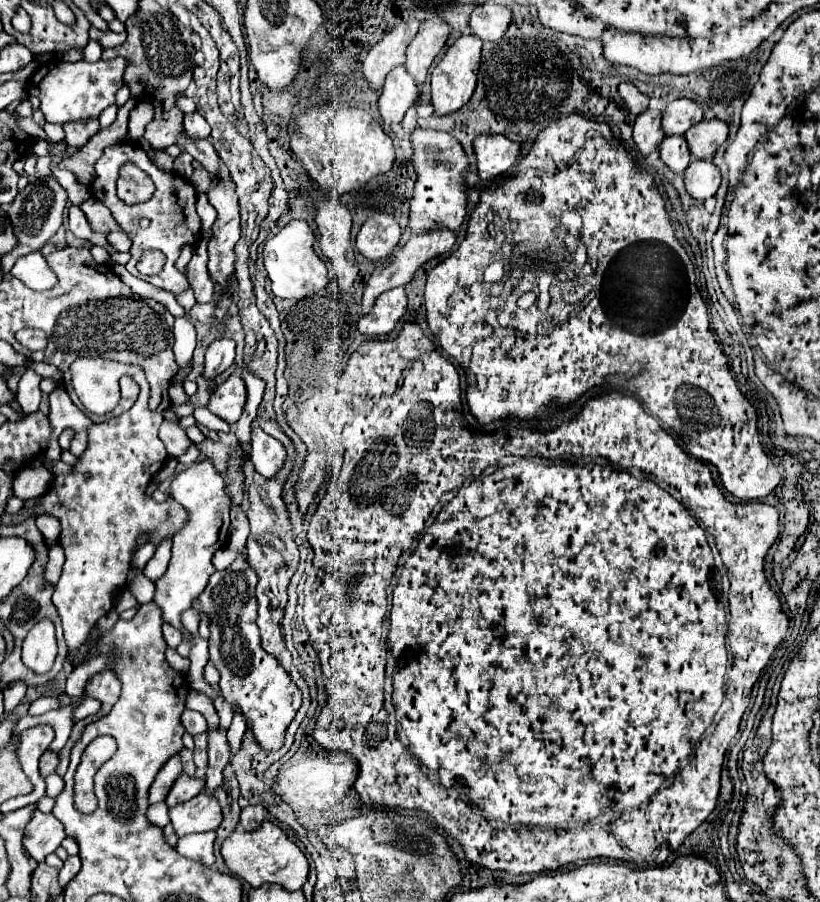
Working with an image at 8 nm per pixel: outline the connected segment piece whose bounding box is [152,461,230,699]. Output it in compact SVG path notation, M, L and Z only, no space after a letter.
M198 461L190 465L186 471L178 473L172 479L170 487L172 497L188 511L188 519L184 527L174 535L174 545L172 545L172 559L168 565L168 571L156 579L156 593L154 593L154 603L162 611L162 619L176 629L182 631L184 637L192 641L190 649L190 669L188 669L188 681L194 689L210 695L216 699L218 691L212 689L210 685L204 685L204 665L208 663L208 641L198 637L197 634L188 633L182 623L180 615L192 607L192 601L204 591L210 575L216 571L212 565L212 555L222 549L228 543L228 527L230 527L230 505L228 505L228 495L224 493L224 479L216 471L216 467L210 461Z

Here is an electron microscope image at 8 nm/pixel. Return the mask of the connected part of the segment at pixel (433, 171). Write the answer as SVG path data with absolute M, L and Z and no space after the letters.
M416 129L410 137L414 149L414 167L418 181L414 187L414 197L410 201L408 231L410 233L428 233L436 229L458 231L466 215L466 173L468 159L462 145L444 131Z

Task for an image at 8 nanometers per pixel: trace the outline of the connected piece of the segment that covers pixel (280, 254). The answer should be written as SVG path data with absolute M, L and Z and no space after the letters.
M290 221L264 245L264 267L272 281L272 293L280 299L304 299L328 285L326 265L314 251L314 233L306 221Z

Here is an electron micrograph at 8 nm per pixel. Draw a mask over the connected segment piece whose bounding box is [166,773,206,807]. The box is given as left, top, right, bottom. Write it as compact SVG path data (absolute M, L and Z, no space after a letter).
M182 773L182 775L174 781L174 785L172 785L172 789L170 789L168 797L166 797L168 807L178 805L178 803L184 803L184 801L188 801L188 799L196 797L196 795L204 789L204 785L206 785L206 783L204 783L202 779L188 777L188 775L184 775L184 773Z

